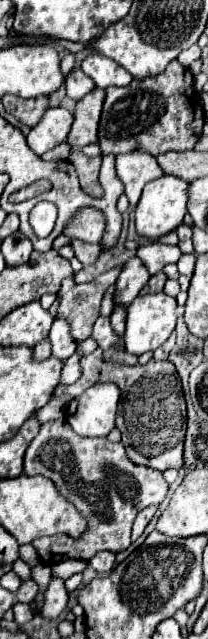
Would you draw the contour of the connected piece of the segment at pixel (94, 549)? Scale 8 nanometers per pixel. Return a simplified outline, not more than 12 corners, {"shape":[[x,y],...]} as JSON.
{"shape":[[46,422],[24,474],[86,516],[80,540],[36,538],[42,564],[122,552],[140,510],[168,492],[122,442]]}

